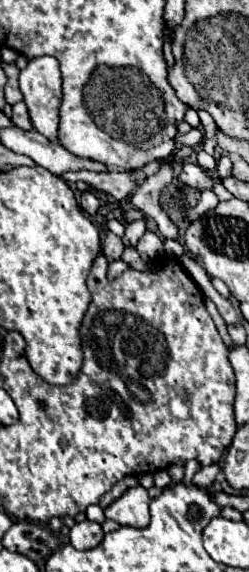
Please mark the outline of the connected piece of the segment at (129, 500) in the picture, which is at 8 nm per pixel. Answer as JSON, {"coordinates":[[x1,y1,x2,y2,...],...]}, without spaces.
{"coordinates":[[137,485,129,487,119,499,115,499,107,509,105,517,117,521,119,525,129,527,147,527,149,525,149,495,147,489]]}

